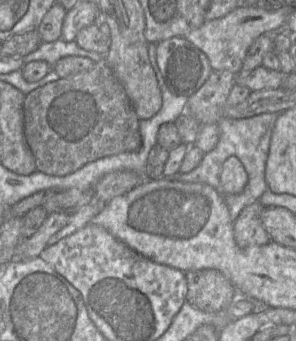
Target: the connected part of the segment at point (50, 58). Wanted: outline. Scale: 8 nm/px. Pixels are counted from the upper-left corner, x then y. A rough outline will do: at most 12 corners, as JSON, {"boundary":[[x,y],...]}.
{"boundary":[[75,40],[42,42],[22,58],[25,64],[42,60],[52,67],[66,56],[87,57],[100,53],[84,50]]}

